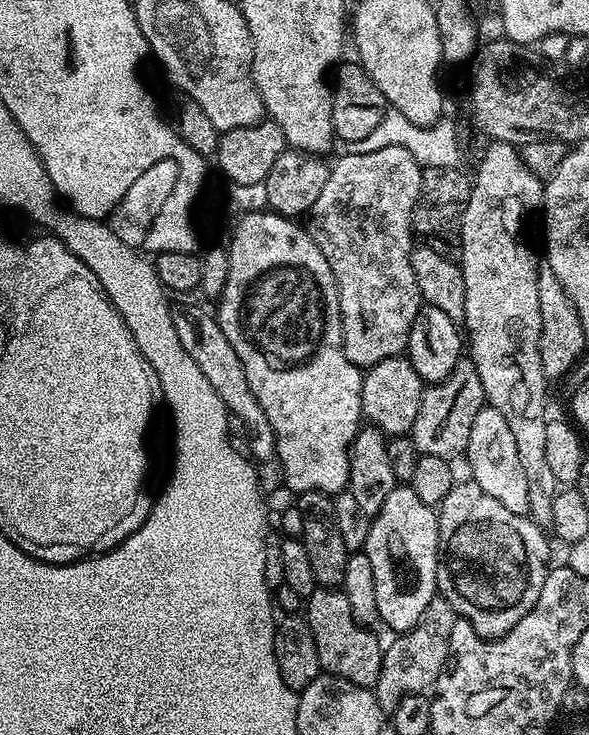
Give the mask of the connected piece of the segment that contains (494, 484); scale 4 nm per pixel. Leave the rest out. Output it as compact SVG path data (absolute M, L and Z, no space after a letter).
M485 406L480 409L478 418L474 418L474 426L470 426L467 460L472 467L470 478L482 486L490 498L498 498L498 502L502 502L506 510L514 510L514 514L528 515L530 502L526 498L526 474L522 462L518 462L518 446L514 446L514 434L510 434L510 425L498 410Z

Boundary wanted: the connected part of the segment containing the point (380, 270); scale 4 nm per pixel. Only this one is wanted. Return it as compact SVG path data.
M382 146L382 150L370 150L366 154L354 154L348 152L335 165L334 163L328 169L326 186L322 186L322 194L318 194L318 202L314 202L310 215L306 220L306 227L318 250L330 262L330 270L336 279L338 294L340 295L340 313L342 314L342 342L346 350L346 358L354 362L356 367L361 370L367 370L382 362L382 358L401 355L408 347L410 338L410 326L414 326L414 318L422 306L418 282L414 282L414 266L412 265L412 249L414 247L414 229L412 227L412 211L416 205L416 199L420 196L420 187L424 173L420 165L410 154L410 150L402 150L402 146Z

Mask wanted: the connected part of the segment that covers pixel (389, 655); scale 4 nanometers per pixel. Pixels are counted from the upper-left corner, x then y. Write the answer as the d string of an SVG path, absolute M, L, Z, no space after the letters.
M437 594L430 602L430 606L422 610L422 618L418 618L418 626L414 626L408 632L399 633L393 639L396 641L384 648L382 670L374 691L378 706L385 714L391 714L398 706L398 702L402 702L402 698L427 693L435 685L448 660L450 630L454 630L454 622L457 618L450 602L446 602L444 596Z

